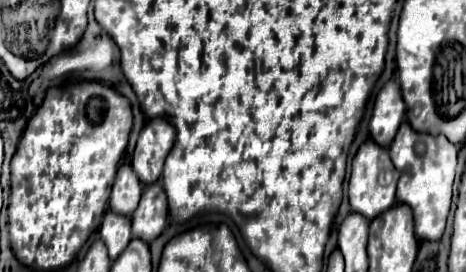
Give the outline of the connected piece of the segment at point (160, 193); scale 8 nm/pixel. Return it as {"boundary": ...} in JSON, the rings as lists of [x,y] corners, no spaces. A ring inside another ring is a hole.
{"boundary":[[[160,181],[156,185],[146,185],[142,199],[132,213],[132,235],[142,241],[154,241],[168,223],[168,201],[164,197],[164,187]]]}

